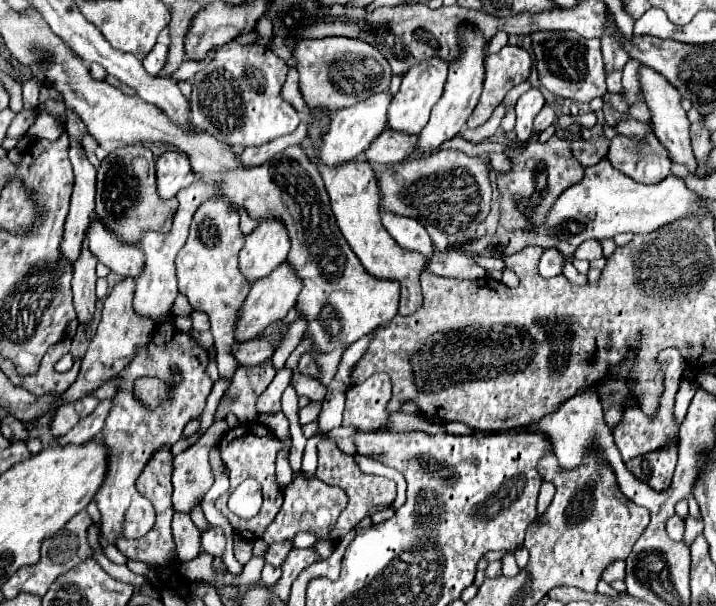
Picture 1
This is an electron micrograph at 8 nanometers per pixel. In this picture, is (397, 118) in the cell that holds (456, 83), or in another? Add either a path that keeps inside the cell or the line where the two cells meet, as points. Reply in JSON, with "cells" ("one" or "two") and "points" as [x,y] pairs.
{"cells":"two","points":[[418,135],[421,133],[421,130],[425,129],[433,106],[437,104],[438,99],[443,95],[448,75],[447,64]]}

